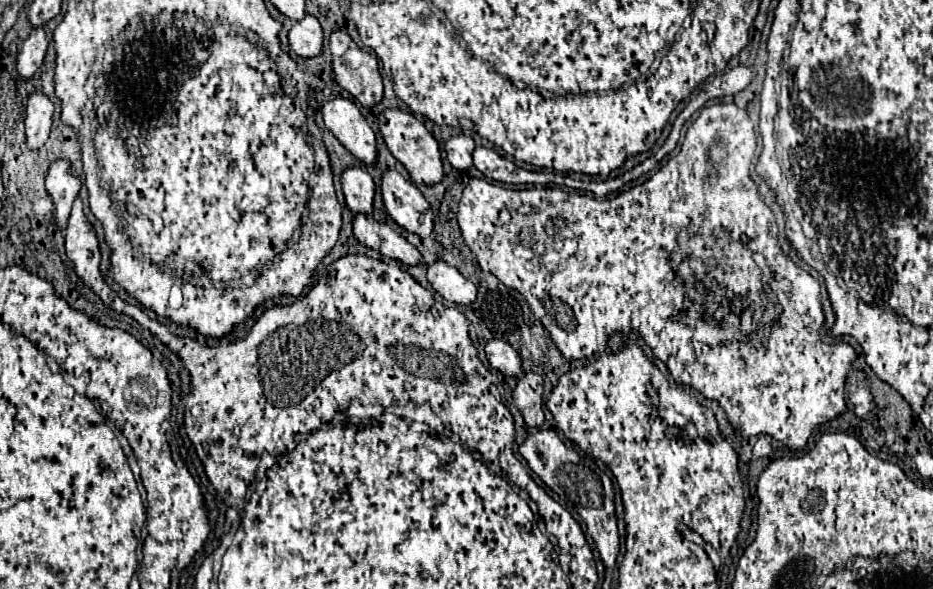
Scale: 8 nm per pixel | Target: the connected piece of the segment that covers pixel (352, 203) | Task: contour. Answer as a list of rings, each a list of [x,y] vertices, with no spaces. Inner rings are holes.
[[[347,167],[341,173],[341,185],[343,185],[347,207],[353,213],[371,215],[373,195],[375,195],[375,183],[371,175],[361,167]]]

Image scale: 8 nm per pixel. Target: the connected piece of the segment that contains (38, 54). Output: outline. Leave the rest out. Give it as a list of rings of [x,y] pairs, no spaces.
[[[37,27],[31,31],[31,35],[25,39],[19,55],[17,55],[17,71],[23,79],[31,79],[35,71],[41,67],[45,51],[47,51],[47,33],[43,27]]]

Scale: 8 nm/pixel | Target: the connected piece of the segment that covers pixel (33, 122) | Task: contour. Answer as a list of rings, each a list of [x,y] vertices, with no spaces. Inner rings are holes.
[[[35,91],[29,95],[27,117],[25,117],[25,135],[29,149],[39,149],[49,139],[49,131],[53,125],[53,101],[43,93]]]

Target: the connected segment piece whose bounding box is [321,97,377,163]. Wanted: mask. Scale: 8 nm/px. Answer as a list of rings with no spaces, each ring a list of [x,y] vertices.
[[[335,97],[329,99],[323,107],[325,127],[361,161],[373,163],[377,157],[375,133],[357,109],[357,105],[349,99]]]

